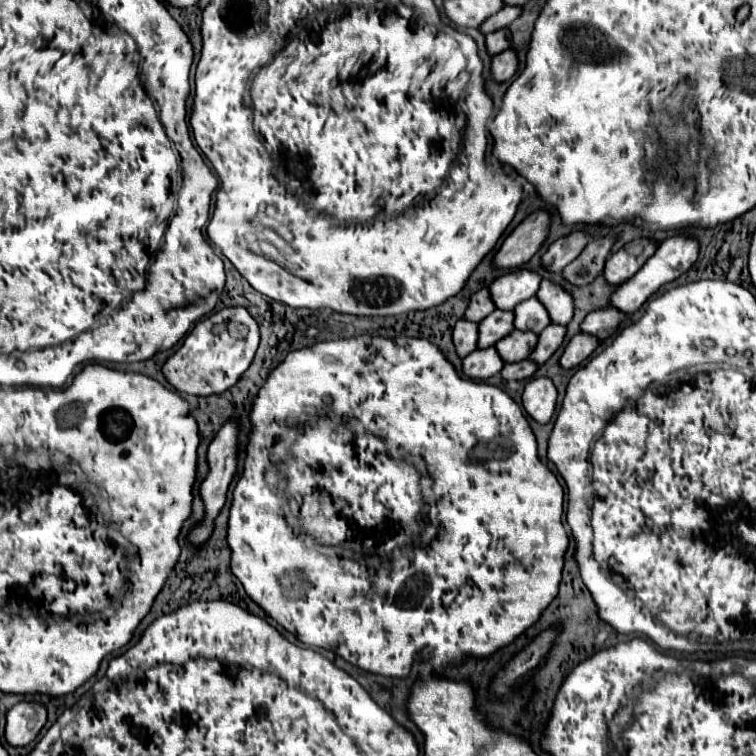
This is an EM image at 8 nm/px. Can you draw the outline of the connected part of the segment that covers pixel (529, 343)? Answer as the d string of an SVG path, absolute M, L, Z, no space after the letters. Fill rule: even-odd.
M509 332L505 338L501 338L495 348L497 348L497 354L501 356L501 360L505 364L511 364L511 362L521 362L529 356L529 352L535 348L537 344L537 336L533 332Z

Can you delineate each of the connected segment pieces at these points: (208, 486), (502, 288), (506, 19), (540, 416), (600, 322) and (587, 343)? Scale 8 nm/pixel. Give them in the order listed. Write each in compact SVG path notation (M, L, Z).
M229 420L209 444L209 476L201 484L201 498L207 506L205 510L209 512L209 516L217 516L217 512L223 508L229 484L237 472L237 438L239 422Z
M525 268L505 272L489 284L491 302L497 310L513 310L519 302L531 298L541 284L541 276Z
M503 6L497 14L489 16L489 18L479 26L479 30L481 30L483 34L489 34L489 32L495 32L495 30L501 30L501 28L509 26L509 24L511 24L519 14L521 14L521 8Z
M535 378L525 384L521 394L525 412L539 424L547 424L555 412L557 390L549 378Z
M607 306L603 310L595 310L595 312L587 314L579 328L585 334L593 334L595 338L605 340L605 338L609 338L617 330L617 326L621 324L623 318L625 318L625 314L621 314L615 308Z
M575 334L569 344L565 346L565 352L559 360L561 368L569 370L579 366L583 360L587 360L587 356L597 348L597 340L593 340L593 336L583 336L583 334Z

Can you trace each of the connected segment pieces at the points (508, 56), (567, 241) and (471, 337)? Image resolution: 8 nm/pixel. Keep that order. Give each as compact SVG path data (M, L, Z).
M505 50L491 58L491 78L495 82L509 80L517 70L517 56L513 50Z
M571 232L565 238L555 240L549 250L541 256L541 266L547 272L561 272L569 262L573 262L587 244L587 236L583 232Z
M459 320L453 328L453 344L459 358L465 358L469 352L477 350L477 324Z

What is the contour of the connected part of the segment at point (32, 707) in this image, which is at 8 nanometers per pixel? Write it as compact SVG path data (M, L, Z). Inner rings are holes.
M19 702L7 712L5 740L7 744L21 748L31 744L47 722L47 710L37 702Z

